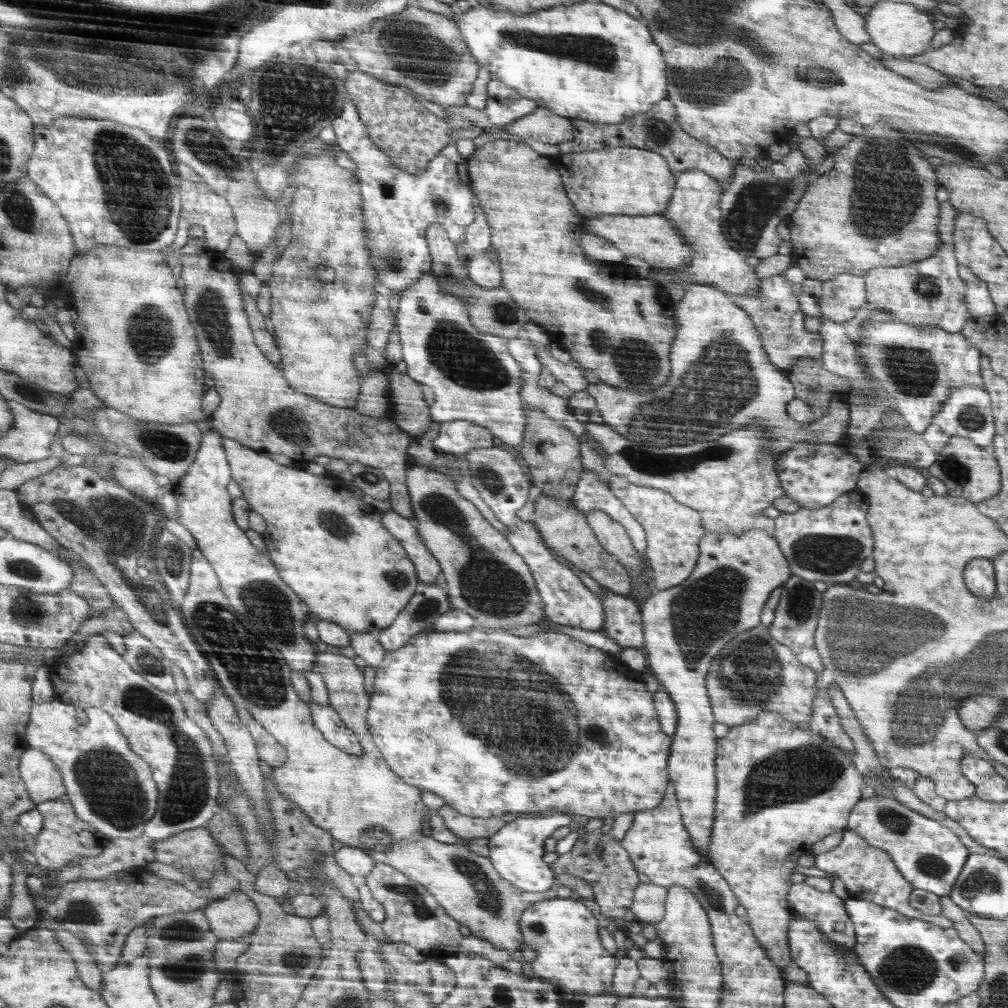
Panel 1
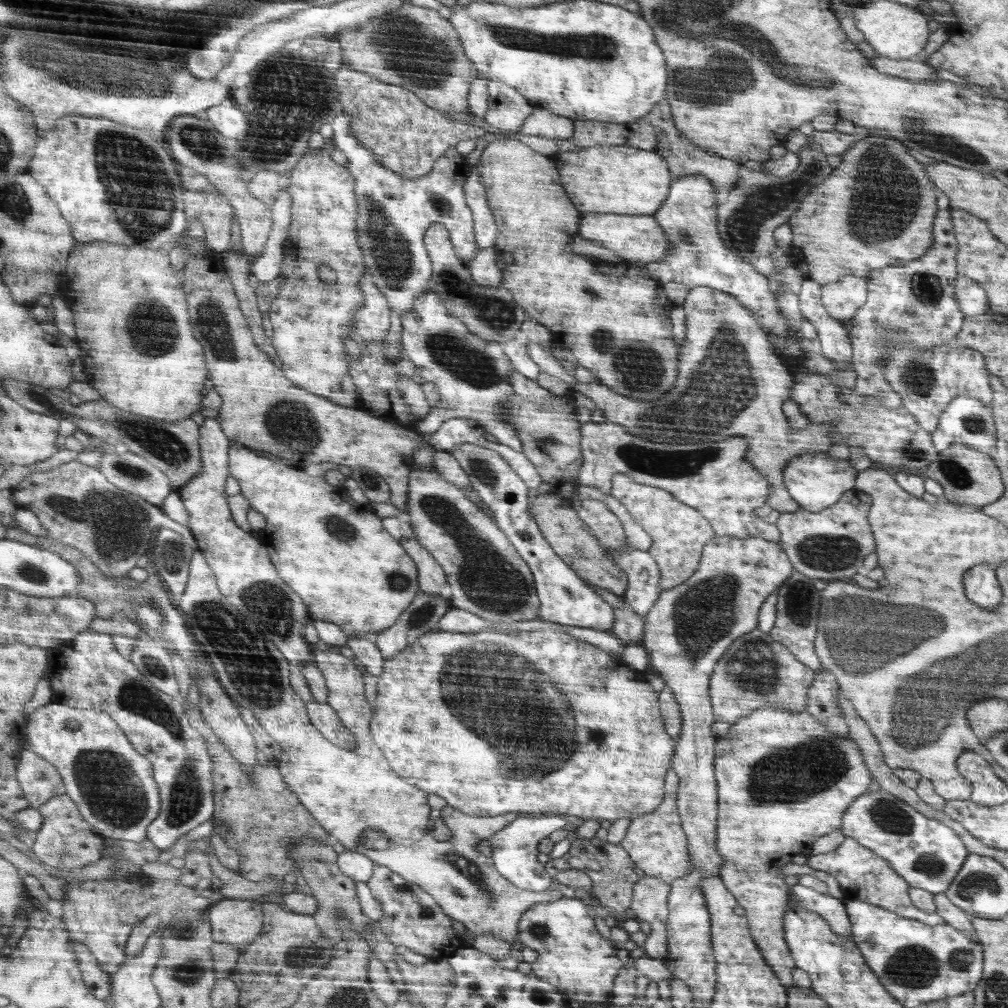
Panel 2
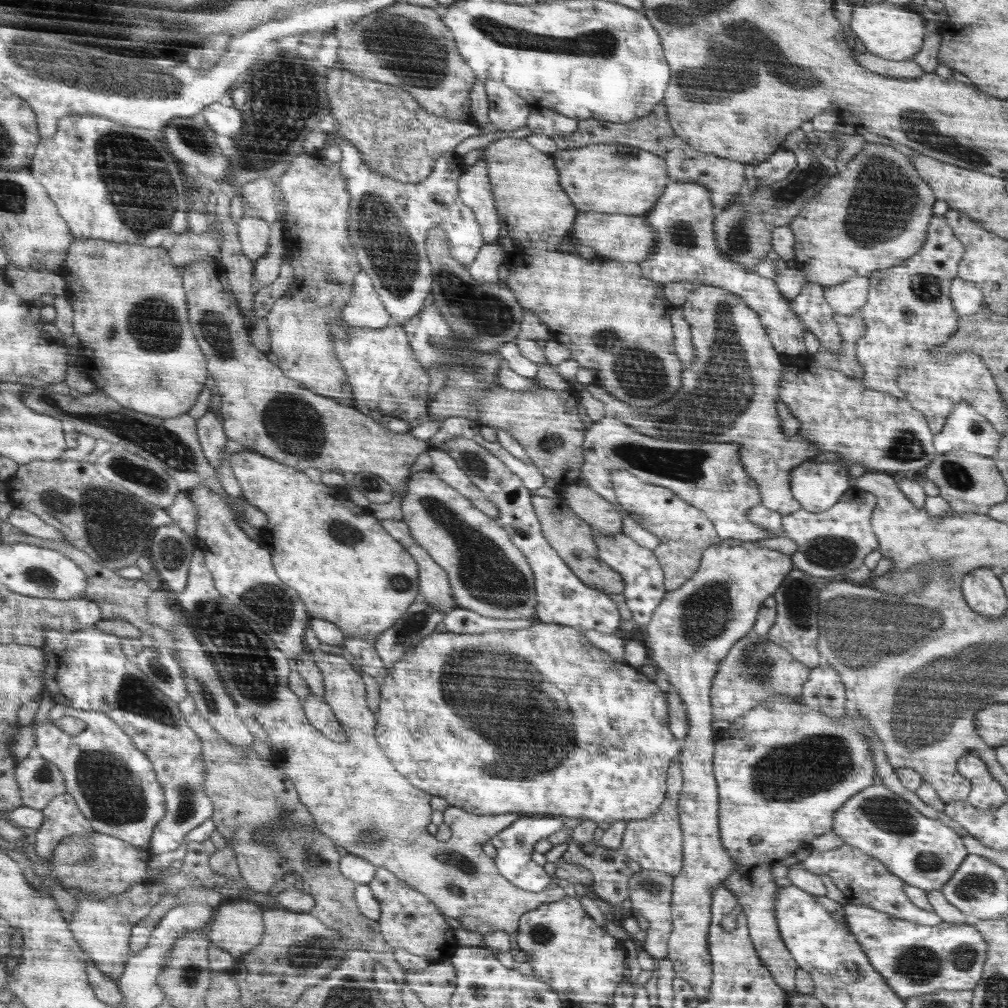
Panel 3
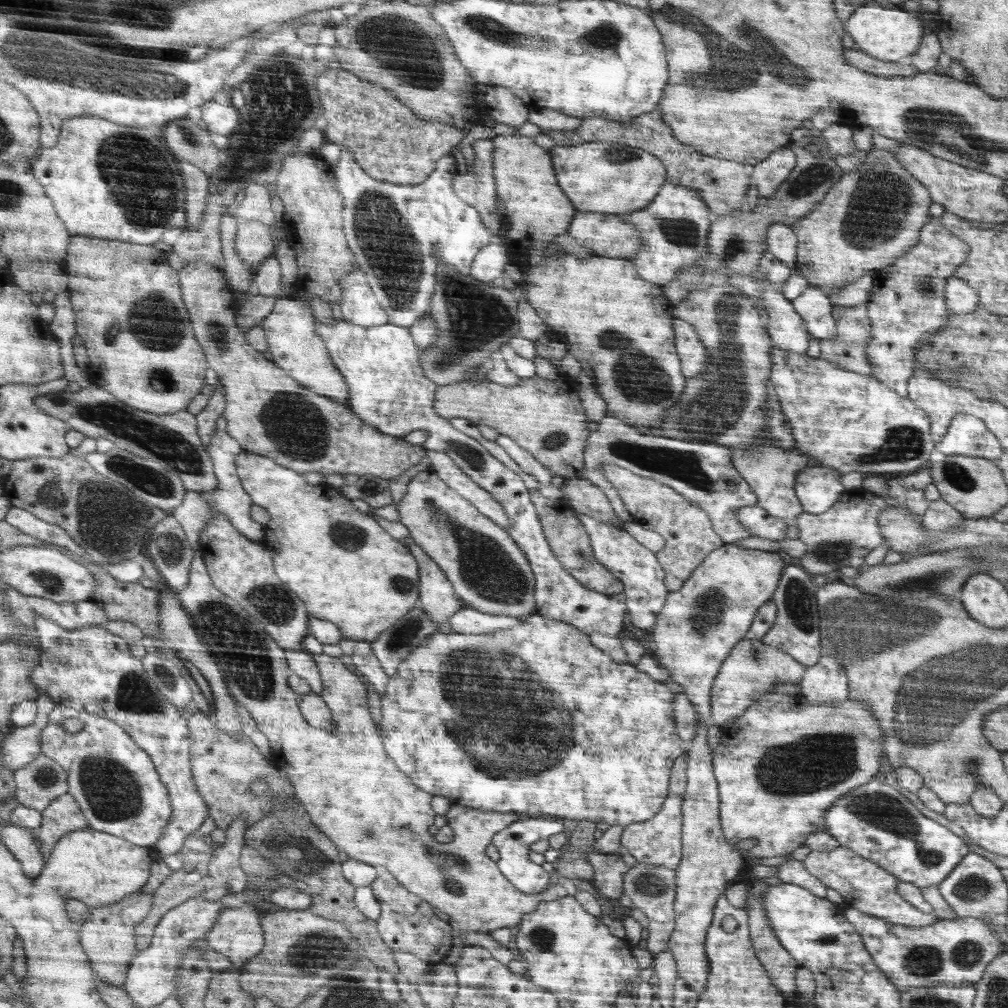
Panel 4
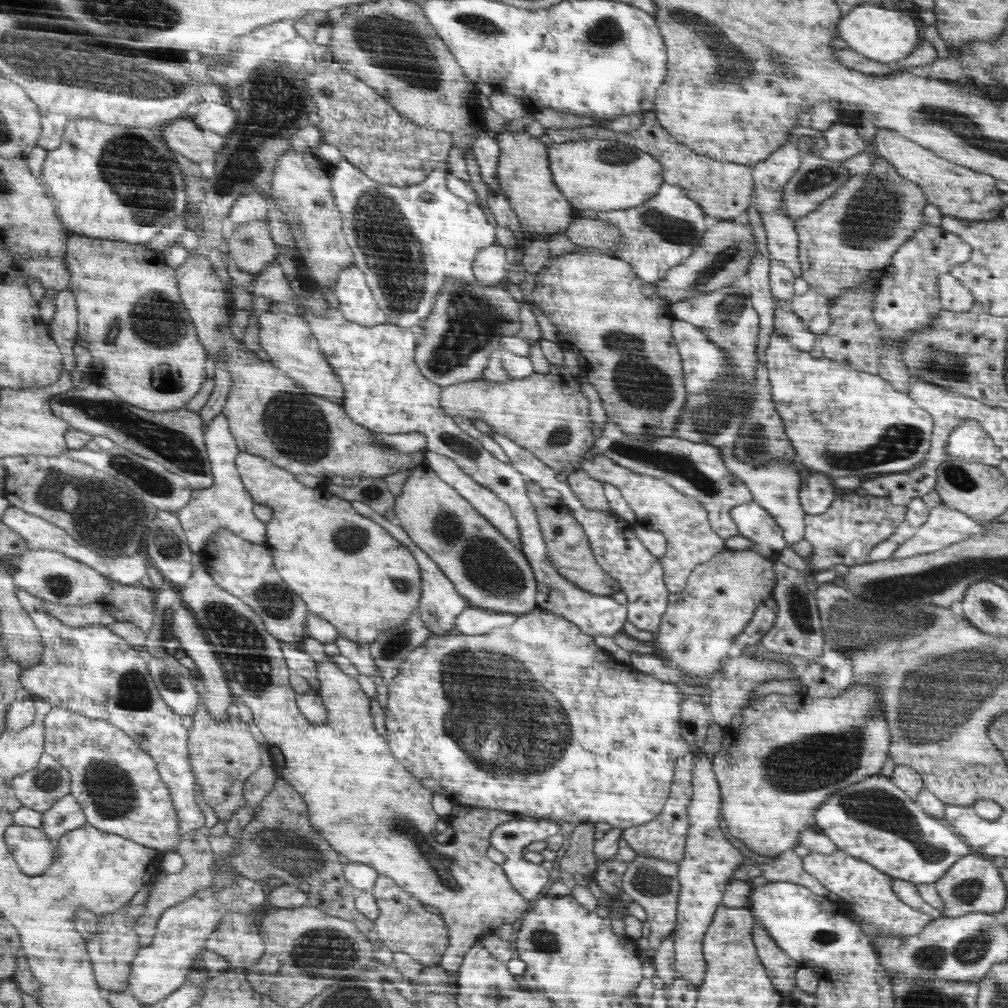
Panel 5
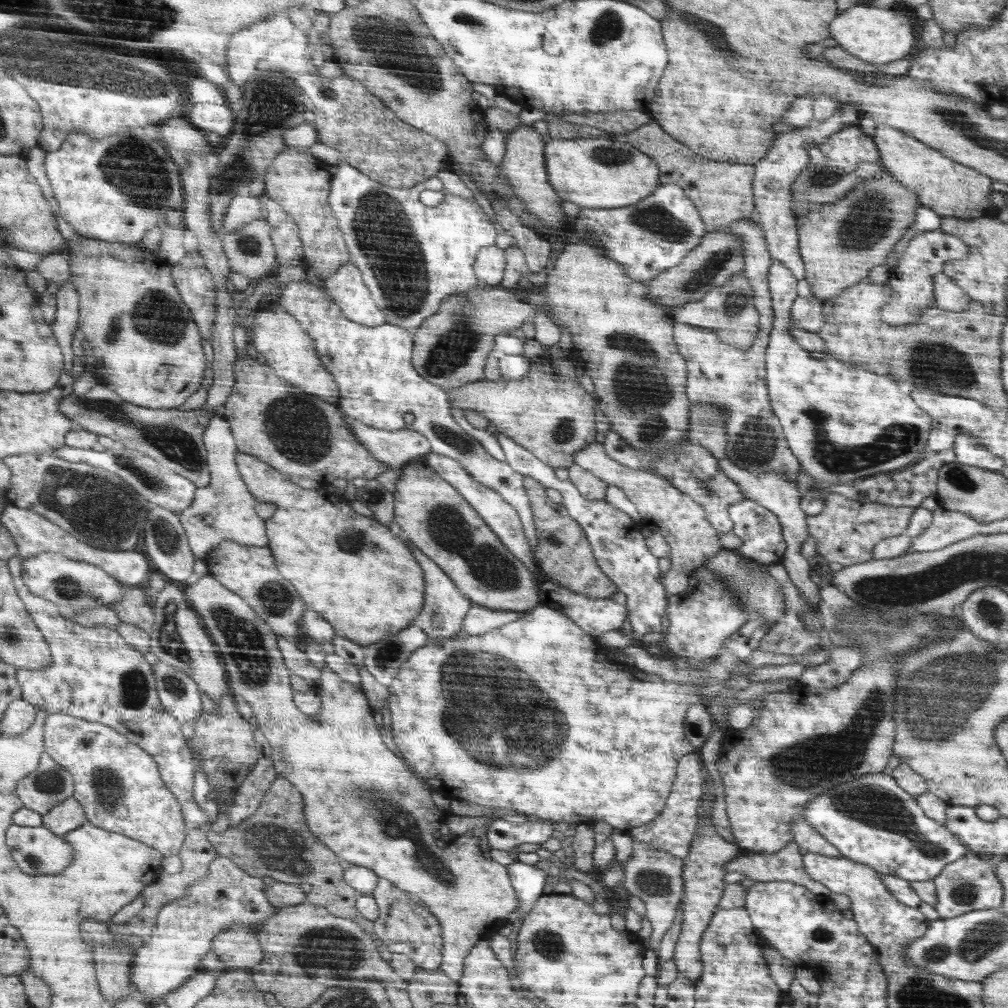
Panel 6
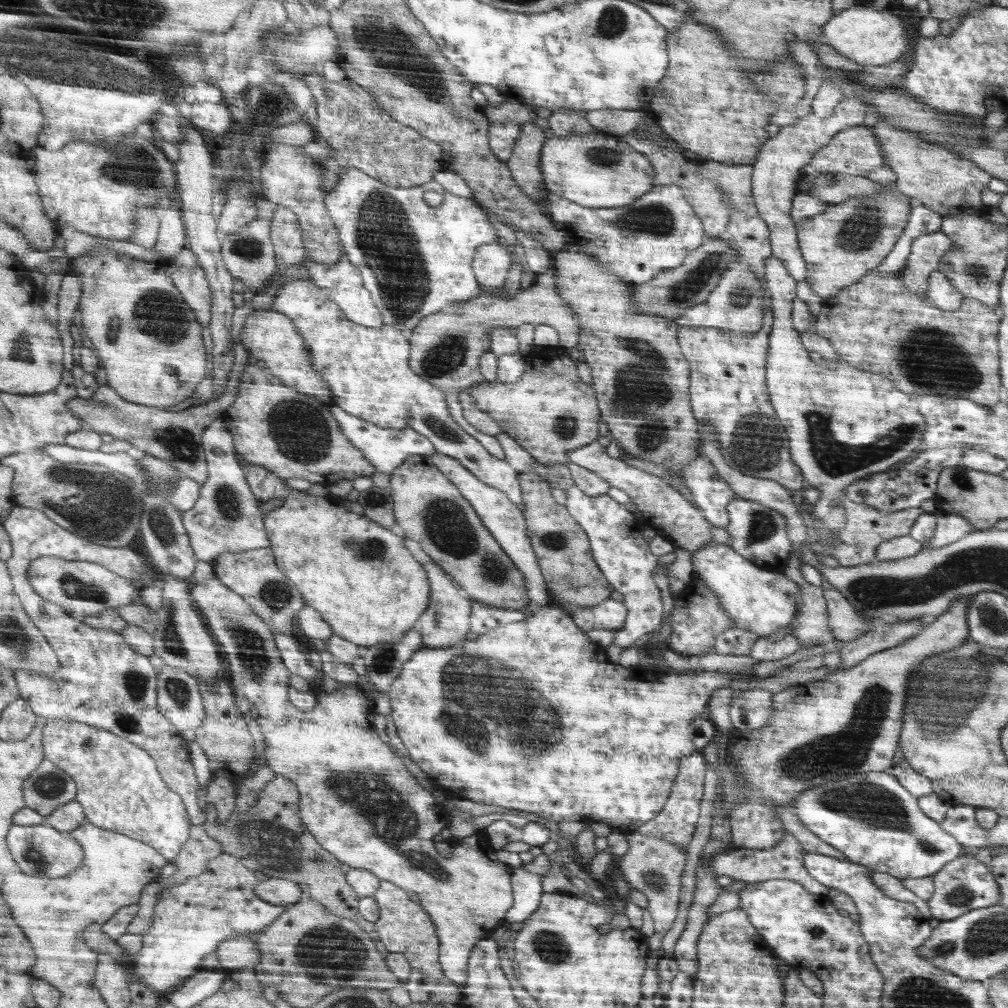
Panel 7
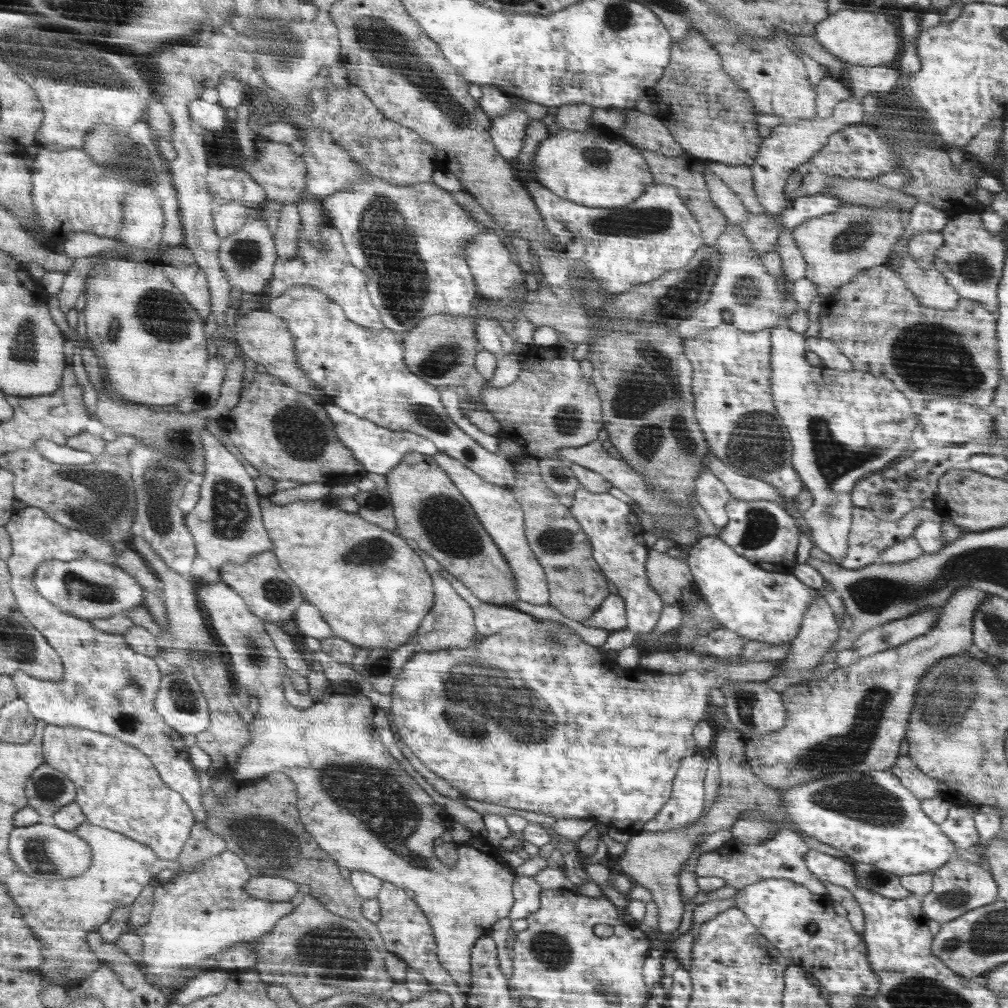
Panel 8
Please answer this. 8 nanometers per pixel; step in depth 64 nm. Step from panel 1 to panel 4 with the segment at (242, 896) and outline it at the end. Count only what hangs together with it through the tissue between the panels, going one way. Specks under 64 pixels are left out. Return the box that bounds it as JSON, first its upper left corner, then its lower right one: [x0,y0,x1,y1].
[206,904,265,968]

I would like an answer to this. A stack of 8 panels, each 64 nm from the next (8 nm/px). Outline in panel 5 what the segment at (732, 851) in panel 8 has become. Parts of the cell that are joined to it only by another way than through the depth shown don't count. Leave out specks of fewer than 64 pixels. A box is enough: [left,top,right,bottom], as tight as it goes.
[742,848,829,896]

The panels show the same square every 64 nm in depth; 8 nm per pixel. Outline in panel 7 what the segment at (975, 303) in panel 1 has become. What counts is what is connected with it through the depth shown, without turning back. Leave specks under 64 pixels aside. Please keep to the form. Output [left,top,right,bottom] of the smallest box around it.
[924,270,965,310]

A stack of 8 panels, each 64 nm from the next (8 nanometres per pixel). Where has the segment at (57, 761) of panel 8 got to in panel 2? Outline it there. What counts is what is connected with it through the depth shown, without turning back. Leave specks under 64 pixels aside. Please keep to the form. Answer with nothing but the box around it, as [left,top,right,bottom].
[27,702,162,843]

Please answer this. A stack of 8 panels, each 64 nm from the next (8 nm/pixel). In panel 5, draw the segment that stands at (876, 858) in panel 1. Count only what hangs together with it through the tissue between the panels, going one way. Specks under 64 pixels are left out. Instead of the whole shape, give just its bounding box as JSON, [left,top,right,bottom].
[803,850,932,938]

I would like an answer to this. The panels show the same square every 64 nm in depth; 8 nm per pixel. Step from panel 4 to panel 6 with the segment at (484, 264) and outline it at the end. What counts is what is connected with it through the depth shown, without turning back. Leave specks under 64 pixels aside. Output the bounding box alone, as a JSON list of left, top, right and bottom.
[474,245,506,286]

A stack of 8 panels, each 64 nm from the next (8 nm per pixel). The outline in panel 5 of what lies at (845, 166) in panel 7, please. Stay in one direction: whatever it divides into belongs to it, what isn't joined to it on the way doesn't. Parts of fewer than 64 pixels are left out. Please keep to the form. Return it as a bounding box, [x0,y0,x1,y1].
[813,122,875,163]

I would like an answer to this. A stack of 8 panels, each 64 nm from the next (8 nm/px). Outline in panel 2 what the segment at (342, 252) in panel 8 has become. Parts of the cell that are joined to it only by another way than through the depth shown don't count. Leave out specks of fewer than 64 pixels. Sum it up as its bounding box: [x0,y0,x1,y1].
[354,272,391,344]

